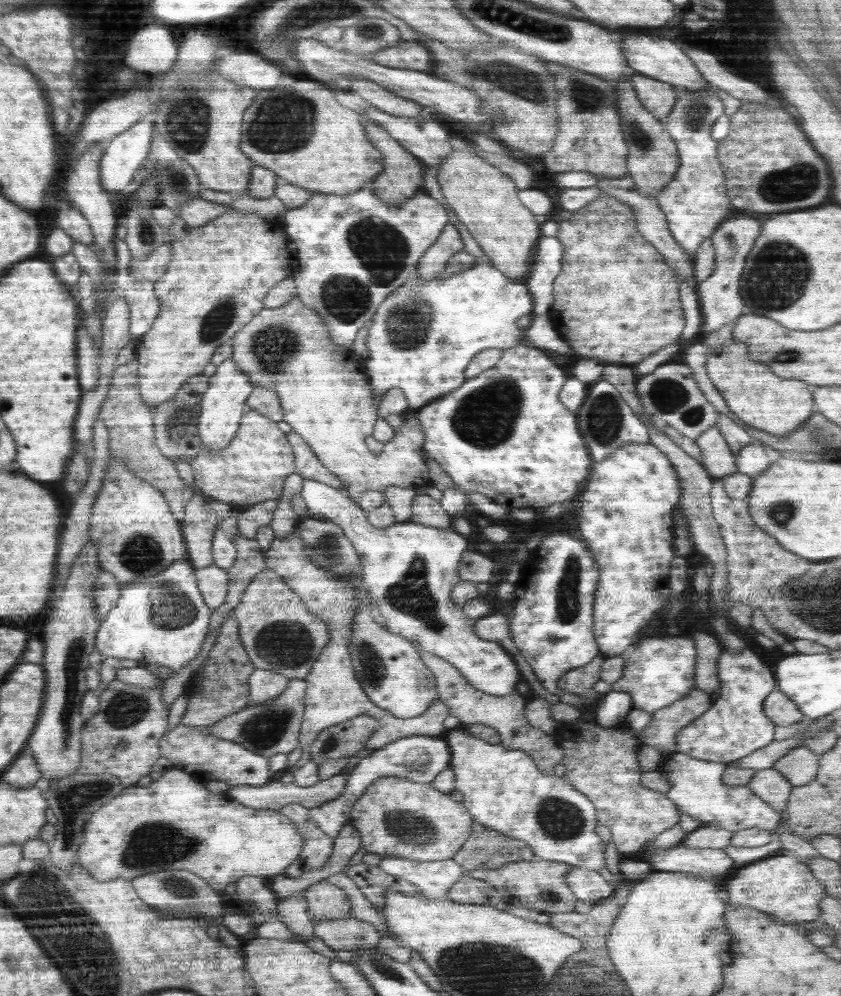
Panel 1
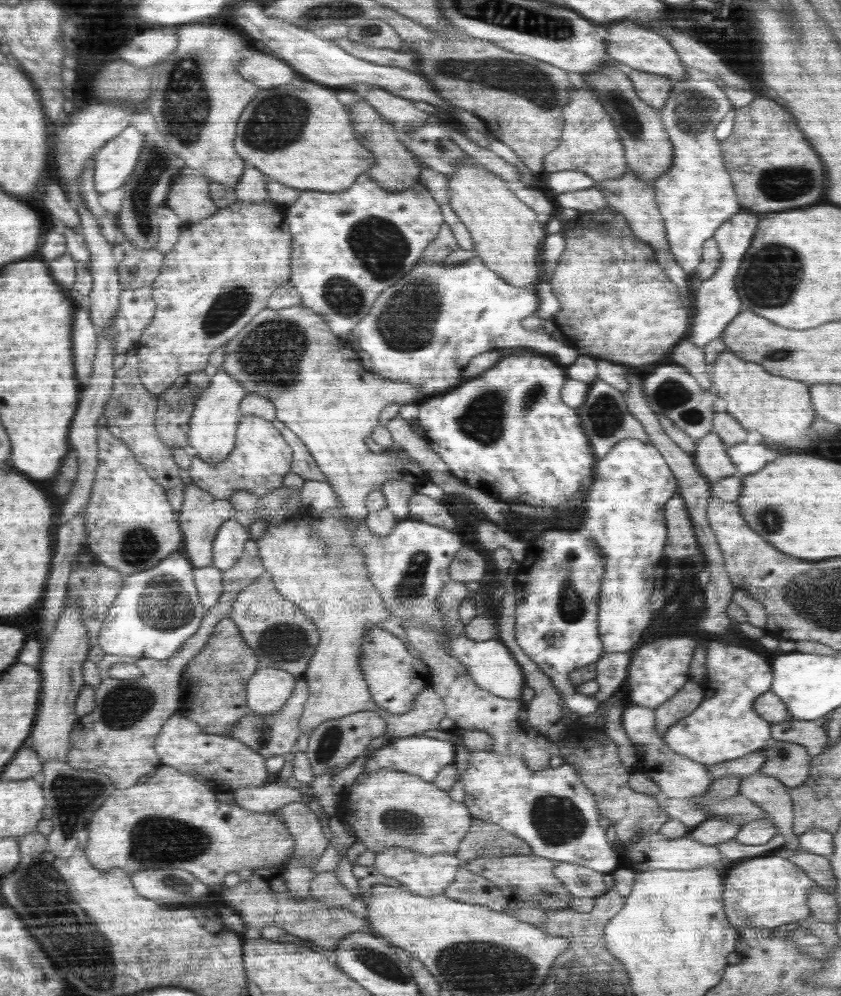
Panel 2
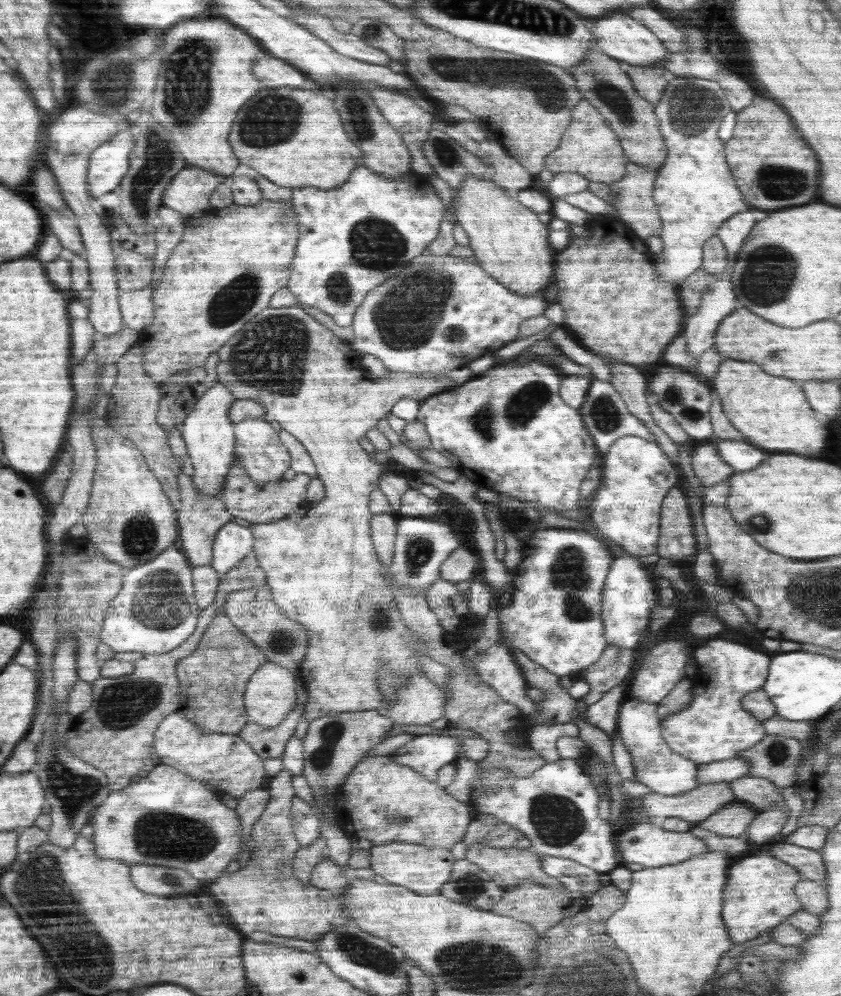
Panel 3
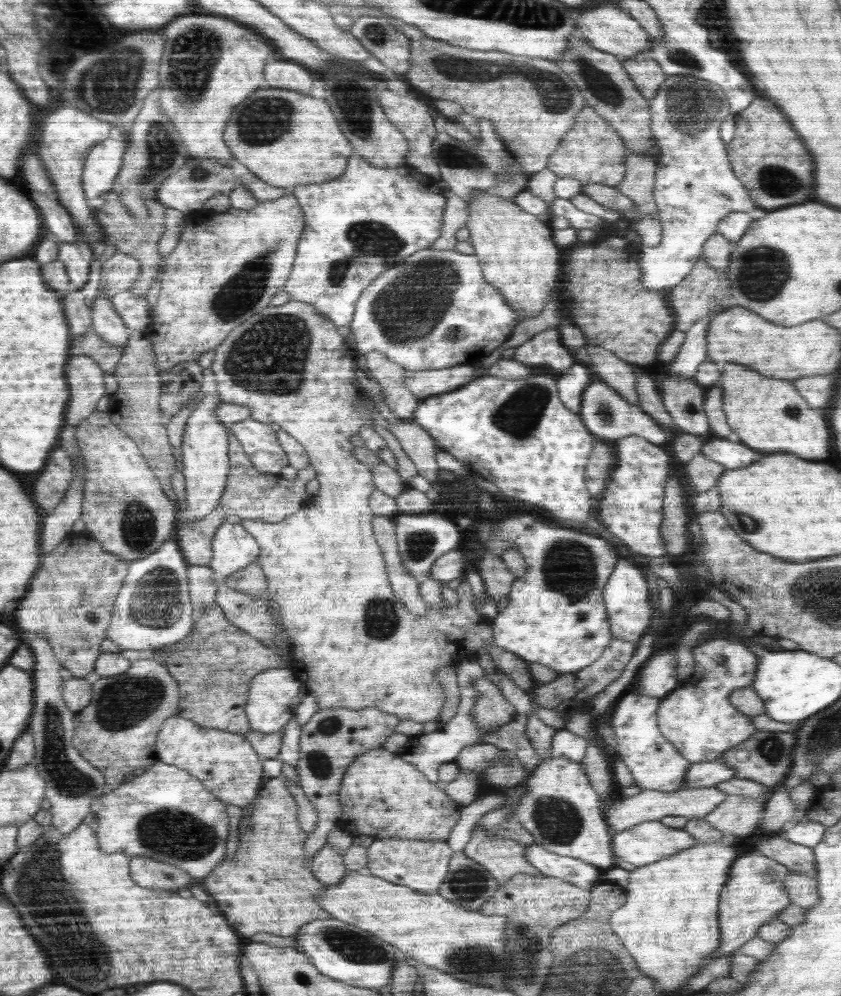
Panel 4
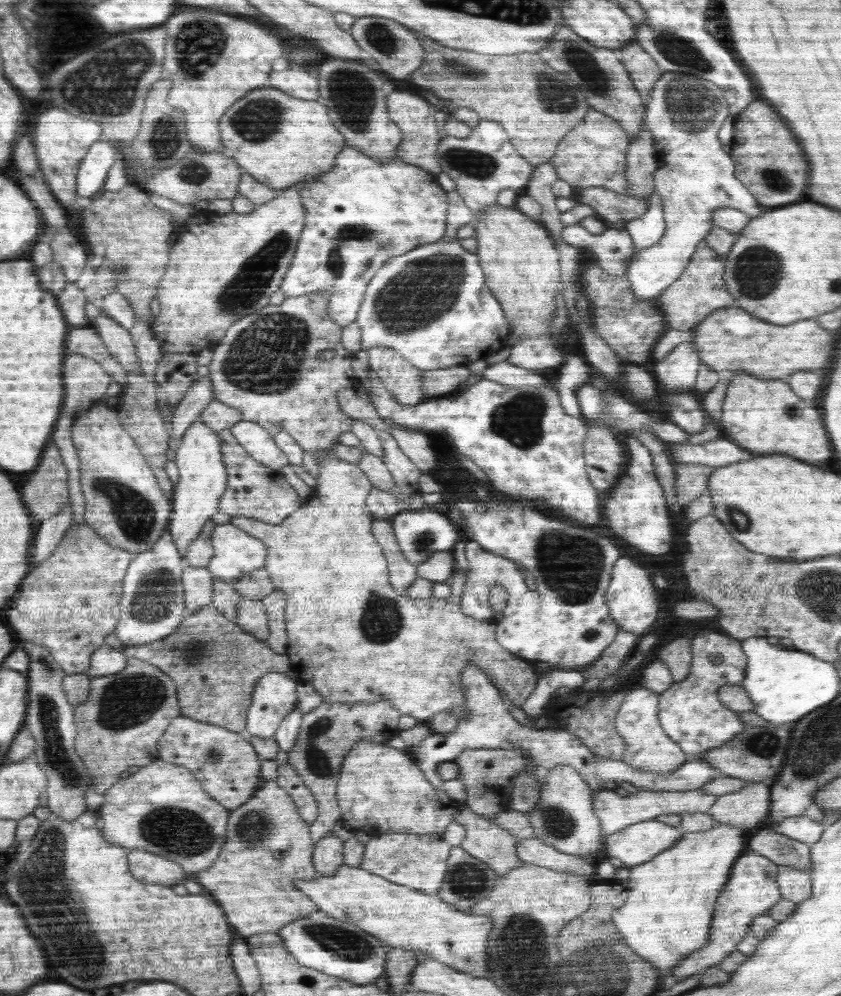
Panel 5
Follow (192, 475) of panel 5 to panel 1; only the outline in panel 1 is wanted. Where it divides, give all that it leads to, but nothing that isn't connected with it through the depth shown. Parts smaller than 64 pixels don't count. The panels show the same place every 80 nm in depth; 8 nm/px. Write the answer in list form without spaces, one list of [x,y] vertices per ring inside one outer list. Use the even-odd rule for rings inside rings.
[[[232,357],[217,366],[214,375],[209,376],[209,385],[202,395],[201,411],[197,420],[197,433],[204,449],[222,450],[233,442],[235,433],[241,429],[241,418],[247,411],[248,398],[254,388],[254,384],[249,381],[249,375],[237,368]]]

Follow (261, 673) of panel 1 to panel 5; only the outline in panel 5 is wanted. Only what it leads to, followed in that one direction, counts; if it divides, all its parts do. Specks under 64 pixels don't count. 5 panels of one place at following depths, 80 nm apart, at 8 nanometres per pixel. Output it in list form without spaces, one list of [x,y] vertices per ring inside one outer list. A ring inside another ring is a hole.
[[[271,673],[260,679],[253,693],[253,703],[249,708],[248,724],[245,726],[246,737],[272,738],[282,719],[286,718],[298,704],[296,685],[299,682],[293,680],[284,673]]]

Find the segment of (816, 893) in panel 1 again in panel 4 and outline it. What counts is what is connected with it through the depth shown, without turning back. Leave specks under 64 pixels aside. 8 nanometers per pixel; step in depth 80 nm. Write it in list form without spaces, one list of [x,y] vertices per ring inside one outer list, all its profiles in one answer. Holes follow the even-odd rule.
[[[750,851],[737,857],[730,867],[728,880],[720,895],[718,906],[720,944],[707,958],[708,962],[724,954],[738,952],[740,946],[757,936],[760,926],[770,919],[778,918],[778,912],[782,912],[785,906],[792,903],[785,889],[785,878],[790,873],[792,871],[789,868],[760,851]]]

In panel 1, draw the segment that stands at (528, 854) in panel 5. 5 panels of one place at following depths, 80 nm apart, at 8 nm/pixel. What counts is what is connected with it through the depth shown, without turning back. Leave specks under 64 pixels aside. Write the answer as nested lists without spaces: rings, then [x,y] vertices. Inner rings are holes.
[[[572,867],[565,874],[568,888],[578,900],[591,904],[613,894],[615,886],[610,885],[598,871]]]

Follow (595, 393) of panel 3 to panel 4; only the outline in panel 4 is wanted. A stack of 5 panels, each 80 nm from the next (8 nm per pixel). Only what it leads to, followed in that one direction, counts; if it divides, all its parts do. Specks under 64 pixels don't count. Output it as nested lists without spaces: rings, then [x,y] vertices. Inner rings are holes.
[[[593,382],[589,384],[583,394],[585,407],[579,411],[584,426],[591,434],[598,438],[599,441],[604,441],[604,444],[618,441],[620,438],[625,438],[635,435],[644,438],[646,441],[654,445],[662,445],[666,443],[670,437],[668,429],[662,428],[656,421],[638,407],[633,407],[628,404],[610,385],[606,382]]]

